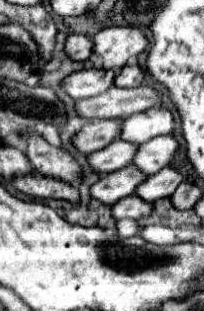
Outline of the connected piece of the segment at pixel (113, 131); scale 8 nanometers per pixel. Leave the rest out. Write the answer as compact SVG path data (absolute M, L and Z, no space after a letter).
M94 119L84 125L84 129L74 135L74 145L82 153L94 153L108 147L114 139L118 139L122 131L124 119Z

